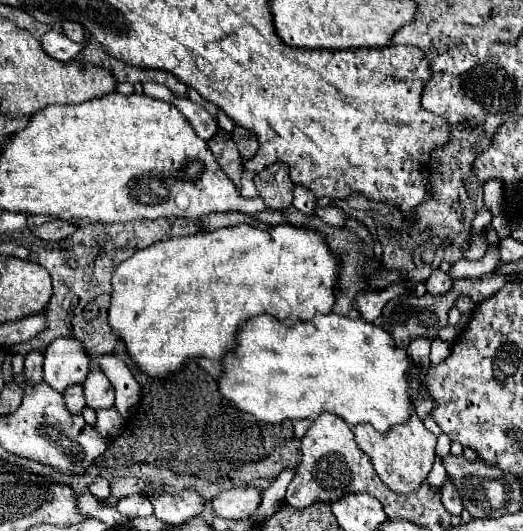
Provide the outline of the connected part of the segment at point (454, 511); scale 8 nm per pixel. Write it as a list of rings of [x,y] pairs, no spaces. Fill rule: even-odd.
[[[446,481],[440,489],[440,495],[442,495],[442,503],[444,507],[450,511],[450,515],[460,515],[462,513],[462,501],[456,493],[456,487],[452,481]]]

